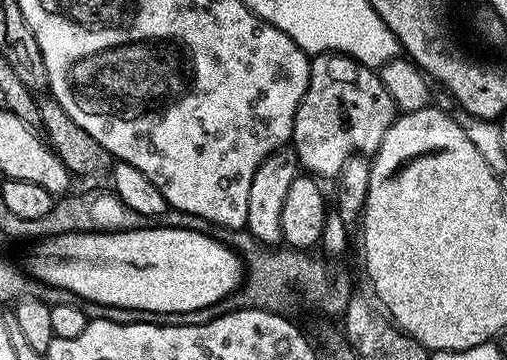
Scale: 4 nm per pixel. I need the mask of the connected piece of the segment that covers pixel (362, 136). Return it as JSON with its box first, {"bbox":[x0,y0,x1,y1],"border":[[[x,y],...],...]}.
{"bbox":[297,54,398,188],"border":[[[319,54],[315,55],[311,59],[309,66],[311,68],[310,85],[307,89],[306,97],[299,109],[299,116],[297,118],[297,129],[299,131],[312,130],[312,168],[314,170],[312,172],[314,173],[316,181],[319,182],[321,185],[330,188],[336,188],[339,184],[339,180],[344,179],[344,170],[346,169],[347,165],[352,163],[354,160],[353,155],[355,154],[352,153],[364,152],[366,154],[363,155],[370,156],[377,151],[382,142],[382,138],[384,138],[384,134],[386,134],[386,131],[388,131],[388,128],[390,128],[397,117],[398,109],[395,101],[392,99],[389,92],[387,92],[385,86],[380,80],[379,75],[369,65],[366,65],[365,63],[356,62],[352,58],[348,58],[341,54]]]}

